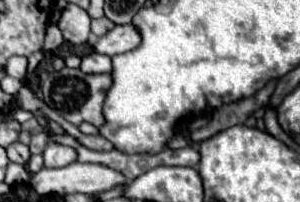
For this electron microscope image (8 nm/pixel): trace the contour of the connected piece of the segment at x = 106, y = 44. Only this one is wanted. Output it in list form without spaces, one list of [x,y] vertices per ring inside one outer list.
[[[119,25],[113,27],[107,35],[95,39],[91,45],[101,55],[119,55],[123,51],[131,51],[141,43],[141,35],[133,25]]]

